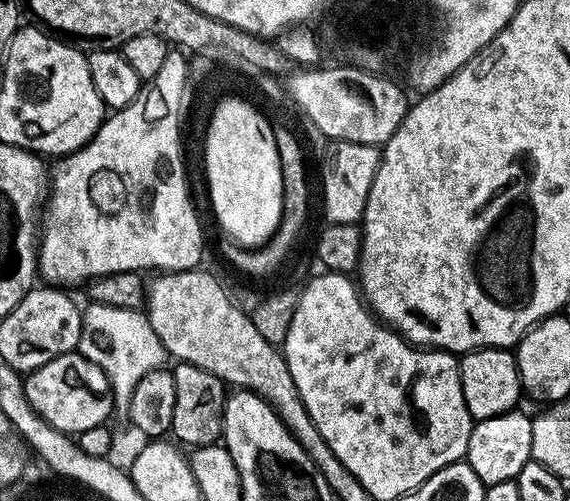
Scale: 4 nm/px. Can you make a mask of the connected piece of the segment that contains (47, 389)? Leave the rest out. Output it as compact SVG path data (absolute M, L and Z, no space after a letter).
M77 351L61 355L26 374L23 386L25 387L27 402L33 407L33 411L37 411L37 415L41 415L41 419L45 419L54 429L62 433L78 435L81 431L89 431L89 427L104 424L108 420L107 416L110 415L111 409L113 410L111 384L105 375L105 371L101 371L101 367L97 367Z

